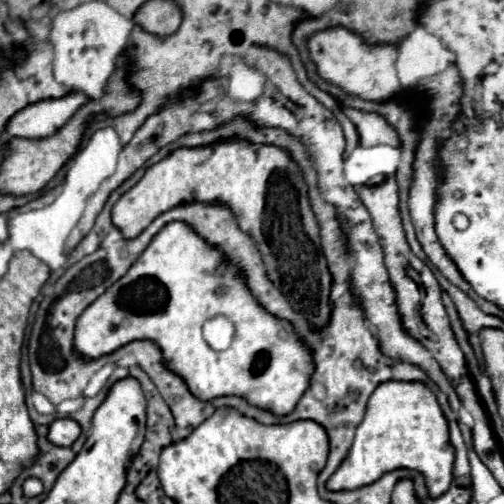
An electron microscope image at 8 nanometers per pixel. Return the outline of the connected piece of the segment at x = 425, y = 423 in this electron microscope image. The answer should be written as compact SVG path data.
M386 381L372 393L364 421L356 429L356 437L348 457L328 479L328 491L354 491L362 485L378 481L394 469L412 469L422 473L430 497L440 497L452 481L454 447L448 439L448 423L440 411L434 393L418 381Z

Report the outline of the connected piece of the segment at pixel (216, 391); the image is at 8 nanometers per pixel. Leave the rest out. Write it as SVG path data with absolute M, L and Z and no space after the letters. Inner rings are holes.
M176 221L166 225L138 257L142 259L142 279L134 283L128 279L120 279L110 287L114 293L118 293L118 299L142 299L142 315L120 309L116 305L116 295L112 291L106 291L78 317L74 329L74 353L78 353L78 357L86 357L86 361L92 361L102 355L114 353L116 349L132 341L154 341L154 345L162 349L162 361L166 361L166 367L172 373L178 373L178 377L186 381L190 393L194 393L194 397L198 397L200 401L236 395L250 401L250 405L266 409L274 415L292 413L294 405L308 389L308 381L314 371L312 357L298 341L292 325L276 319L266 309L262 309L254 301L246 283L238 277L238 271L222 261L218 253L218 249L202 241L186 223ZM216 315L224 315L234 325L232 345L224 351L214 351L202 337L202 325Z

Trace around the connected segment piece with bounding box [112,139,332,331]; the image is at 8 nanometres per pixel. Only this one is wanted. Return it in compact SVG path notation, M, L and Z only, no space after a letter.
M228 139L198 149L178 149L148 167L144 177L116 201L112 223L124 239L134 239L158 215L194 201L228 205L238 227L254 239L266 275L286 295L290 307L306 317L310 329L326 329L332 313L332 277L320 249L320 229L308 203L302 171L286 151L272 145L252 145L244 139Z

